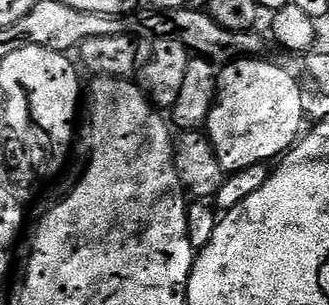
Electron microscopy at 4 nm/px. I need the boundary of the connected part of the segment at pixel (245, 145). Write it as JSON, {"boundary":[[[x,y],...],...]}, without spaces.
{"boundary":[[[266,59],[232,61],[223,64],[218,74],[218,93],[204,129],[227,174],[281,158],[303,132],[306,101],[297,79],[288,70],[262,60]]]}

